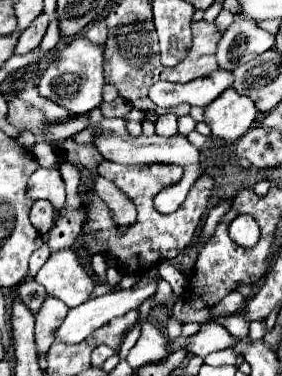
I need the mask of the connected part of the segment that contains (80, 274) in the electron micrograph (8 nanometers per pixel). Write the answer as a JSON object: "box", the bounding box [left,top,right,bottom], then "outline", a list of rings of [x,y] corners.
{"box":[35,248,95,308],"outline":[[[73,248],[53,252],[45,266],[35,274],[35,280],[47,290],[47,296],[59,298],[69,308],[83,304],[95,286]]]}

